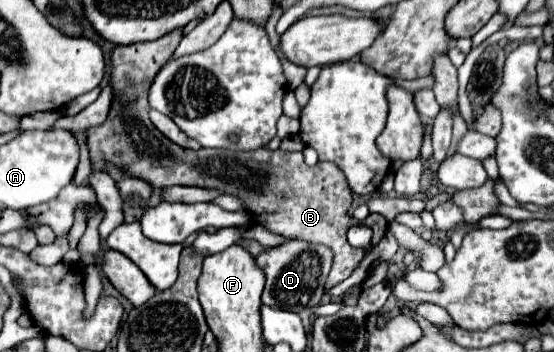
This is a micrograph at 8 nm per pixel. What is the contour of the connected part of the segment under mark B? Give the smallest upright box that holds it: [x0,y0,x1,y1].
[87,30,365,286]

